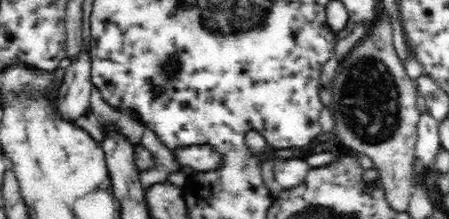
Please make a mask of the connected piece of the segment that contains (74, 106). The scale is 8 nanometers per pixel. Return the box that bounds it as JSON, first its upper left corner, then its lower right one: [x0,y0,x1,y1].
[55,52,92,120]

